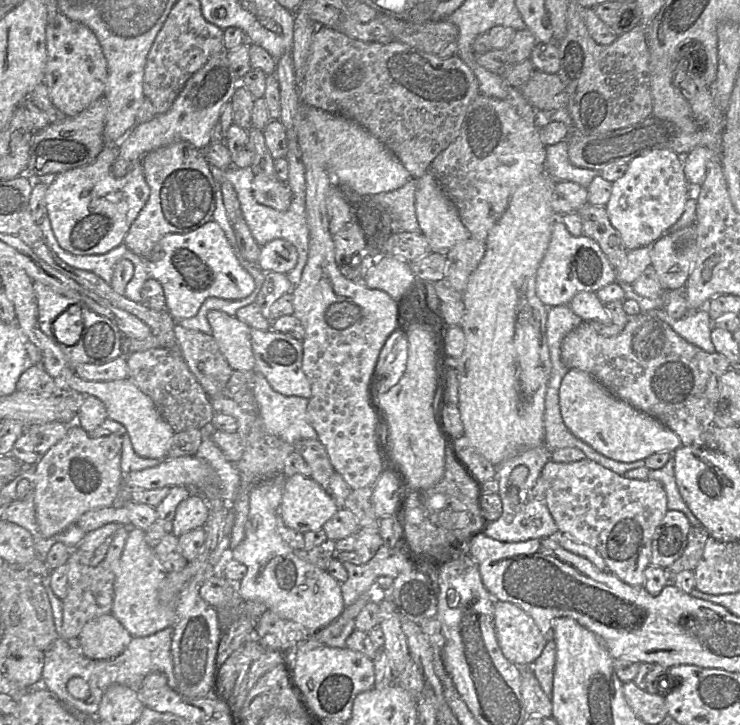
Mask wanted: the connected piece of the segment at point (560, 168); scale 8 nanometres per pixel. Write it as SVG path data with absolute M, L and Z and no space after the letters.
M566 139L546 146L544 171L555 182L575 182L584 188L599 174L595 170L579 168L569 161Z

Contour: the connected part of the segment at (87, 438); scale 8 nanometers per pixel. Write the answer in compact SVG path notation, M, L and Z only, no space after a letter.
M73 423L67 434L40 456L34 471L34 505L36 521L43 537L52 537L64 531L89 510L108 507L115 502L122 487L121 446L121 437L117 435L95 438Z

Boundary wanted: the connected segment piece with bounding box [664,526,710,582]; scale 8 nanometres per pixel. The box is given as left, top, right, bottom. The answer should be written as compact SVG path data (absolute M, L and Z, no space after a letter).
M703 526L691 527L683 554L672 565L664 568L670 582L673 581L674 577L683 570L695 570L702 557L704 546L709 537L710 535L708 531Z

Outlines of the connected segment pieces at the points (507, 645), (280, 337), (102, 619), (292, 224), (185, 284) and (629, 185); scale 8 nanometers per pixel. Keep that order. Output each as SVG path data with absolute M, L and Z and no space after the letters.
M496 600L494 627L505 658L521 668L532 670L532 664L547 643L533 618L513 603Z
M251 328L250 335L255 358L254 371L262 374L276 392L284 396L300 396L310 399L312 397L311 385L302 369L302 342L271 329L261 331Z
M104 614L85 623L77 639L86 658L109 660L125 651L132 636L112 614Z
M288 141L286 159L289 163L287 184L293 193L291 205L286 211L275 210L268 206L264 206L255 200L252 192L252 182L255 174L251 167L237 168L233 166L225 170L209 165L209 168L217 183L222 184L224 181L229 181L233 185L240 203L242 216L248 225L254 240L260 247L274 239L283 239L295 246L298 252L298 260L294 269L286 275L293 287L296 287L301 280L309 251L309 228L305 210L306 169L302 161L301 149L298 141Z
M214 220L189 233L164 235L145 260L151 277L163 288L166 310L175 321L194 317L208 297L239 300L255 288L254 279L242 268L224 231Z
M655 150L628 163L626 173L612 183L605 209L627 250L633 250L650 247L662 237L681 217L688 198L682 156L672 150Z

